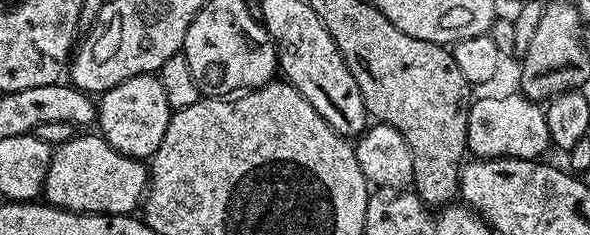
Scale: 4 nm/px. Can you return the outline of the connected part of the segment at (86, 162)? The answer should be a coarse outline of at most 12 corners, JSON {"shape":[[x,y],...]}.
{"shape":[[98,133],[56,145],[46,205],[78,214],[140,207],[149,170]]}

